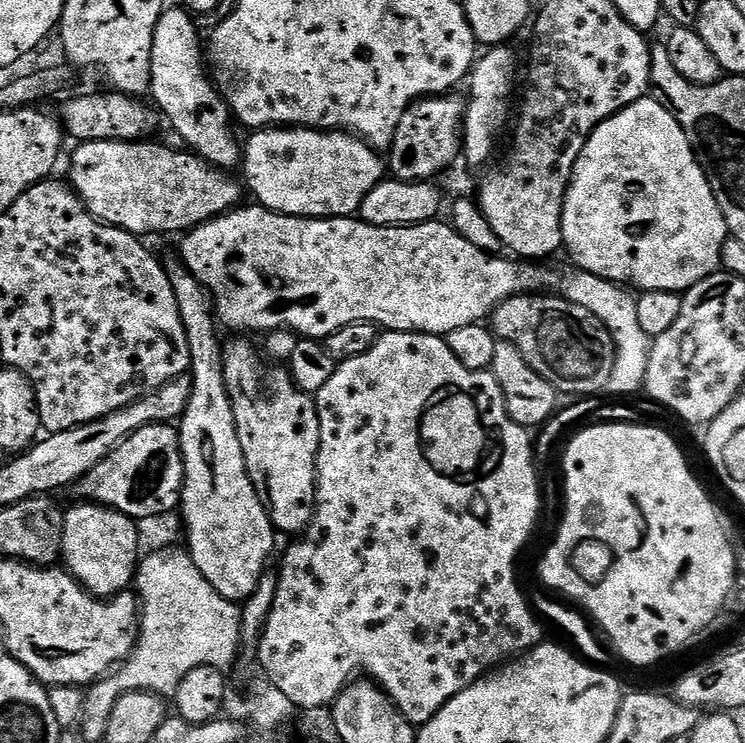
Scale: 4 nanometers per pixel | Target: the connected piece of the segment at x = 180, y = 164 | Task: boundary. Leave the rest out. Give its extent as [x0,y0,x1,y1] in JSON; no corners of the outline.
[67,140,242,237]

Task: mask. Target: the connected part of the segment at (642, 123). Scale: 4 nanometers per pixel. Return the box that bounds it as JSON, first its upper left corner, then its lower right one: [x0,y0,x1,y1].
[562,98,729,293]

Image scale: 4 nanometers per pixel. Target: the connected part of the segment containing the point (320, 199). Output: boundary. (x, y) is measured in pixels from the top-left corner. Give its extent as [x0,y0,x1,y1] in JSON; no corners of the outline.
[242,126,386,220]

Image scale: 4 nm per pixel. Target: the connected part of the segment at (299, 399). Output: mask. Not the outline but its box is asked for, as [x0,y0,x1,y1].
[222,338,320,534]

